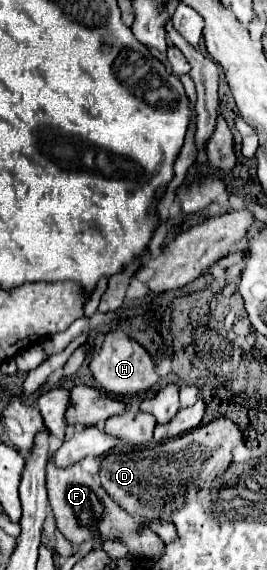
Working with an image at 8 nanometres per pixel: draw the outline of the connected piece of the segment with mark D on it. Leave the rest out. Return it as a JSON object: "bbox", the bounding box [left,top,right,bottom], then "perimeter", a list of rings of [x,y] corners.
{"bbox":[100,418,242,520],"perimeter":[[[226,418],[212,420],[206,426],[194,428],[190,434],[166,440],[160,444],[144,444],[138,448],[130,448],[124,452],[110,452],[100,462],[100,484],[106,488],[106,492],[134,518],[146,518],[146,520],[158,520],[158,518],[170,518],[170,512],[178,510],[180,502],[186,502],[188,486],[198,482],[206,482],[212,476],[222,474],[232,464],[232,450],[242,442],[242,430]]]}

